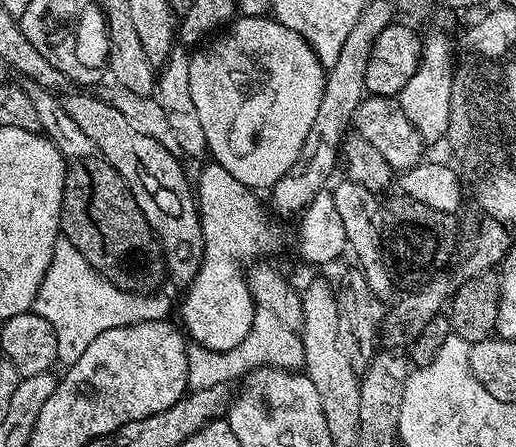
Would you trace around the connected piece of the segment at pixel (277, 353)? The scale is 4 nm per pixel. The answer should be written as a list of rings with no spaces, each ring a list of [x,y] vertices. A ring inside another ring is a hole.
[[[255,306],[252,328],[248,336],[227,350],[207,350],[205,346],[191,345],[186,351],[188,356],[187,387],[190,390],[212,388],[212,384],[234,384],[246,377],[250,371],[267,364],[276,364],[281,370],[301,371],[304,367],[304,344],[302,335],[292,328],[284,328],[280,320],[269,308]]]

